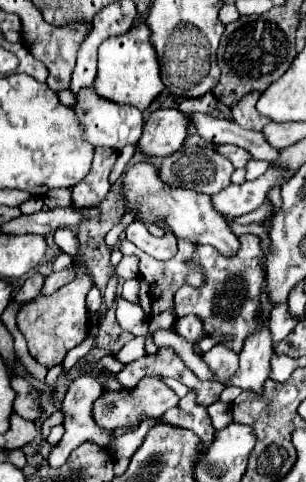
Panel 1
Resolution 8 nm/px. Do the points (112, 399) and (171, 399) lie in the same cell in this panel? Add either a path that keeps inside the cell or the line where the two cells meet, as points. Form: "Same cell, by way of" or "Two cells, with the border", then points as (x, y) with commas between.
Same cell, by way of (142, 398)

